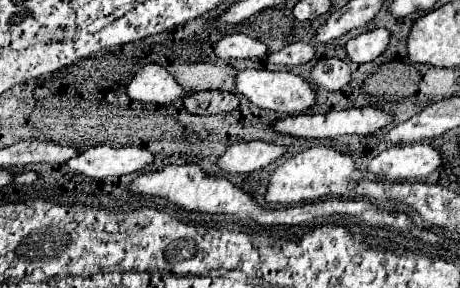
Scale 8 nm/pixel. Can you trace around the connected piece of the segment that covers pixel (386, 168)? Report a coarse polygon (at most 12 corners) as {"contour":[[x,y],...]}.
{"contour":[[425,143],[393,145],[367,171],[389,181],[415,179],[441,165]]}

